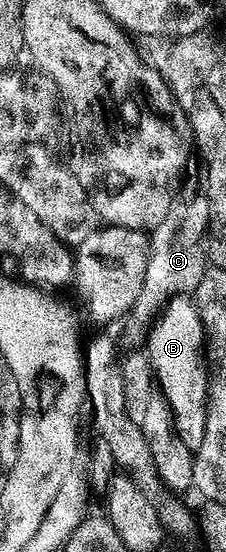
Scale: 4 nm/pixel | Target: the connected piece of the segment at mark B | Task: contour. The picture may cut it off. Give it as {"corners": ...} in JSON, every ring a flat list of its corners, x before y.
{"corners":[[185,297,173,299,152,324,147,335,149,364,153,367,161,393,173,411,174,426,183,437,184,444,192,451,201,447,206,423,208,372,203,354,204,342,205,331,201,328,196,306]]}

